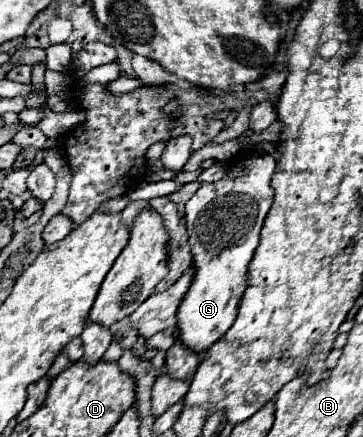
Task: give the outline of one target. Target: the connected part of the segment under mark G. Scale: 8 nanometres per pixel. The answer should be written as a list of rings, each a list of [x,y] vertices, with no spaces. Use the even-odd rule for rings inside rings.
[[[239,153],[227,161],[229,171],[221,181],[205,183],[187,201],[185,227],[195,255],[195,279],[179,305],[177,327],[183,345],[197,353],[219,341],[235,321],[237,303],[245,291],[247,265],[259,245],[259,231],[273,203],[271,175],[275,165],[269,153]]]

